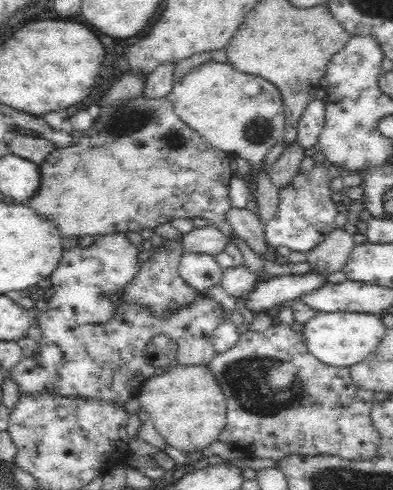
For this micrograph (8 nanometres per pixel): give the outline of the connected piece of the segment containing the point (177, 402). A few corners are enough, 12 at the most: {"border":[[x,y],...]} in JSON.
{"border":[[206,364],[174,366],[137,398],[166,444],[216,441],[225,395]]}

